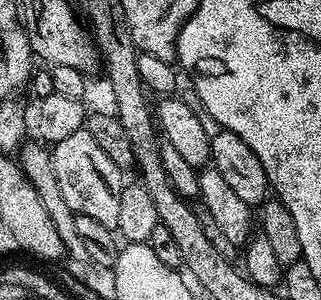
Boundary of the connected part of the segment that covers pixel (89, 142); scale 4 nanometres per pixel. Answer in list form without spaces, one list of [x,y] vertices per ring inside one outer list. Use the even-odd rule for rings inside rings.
[[[82,129],[52,144],[51,154],[56,180],[63,198],[75,215],[92,217],[99,225],[116,228],[119,221],[120,197],[123,190],[123,171],[103,153],[91,133]]]

